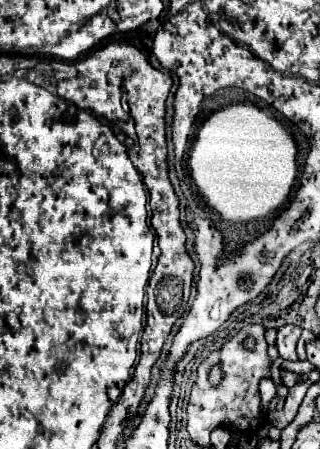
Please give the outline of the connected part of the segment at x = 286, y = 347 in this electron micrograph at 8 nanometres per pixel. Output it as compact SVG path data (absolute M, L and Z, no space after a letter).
M283 326L283 328L277 330L277 342L275 342L275 346L277 346L279 356L281 356L283 360L291 360L291 362L297 360L295 344L297 344L301 332L303 332L303 330L297 328L297 326Z

